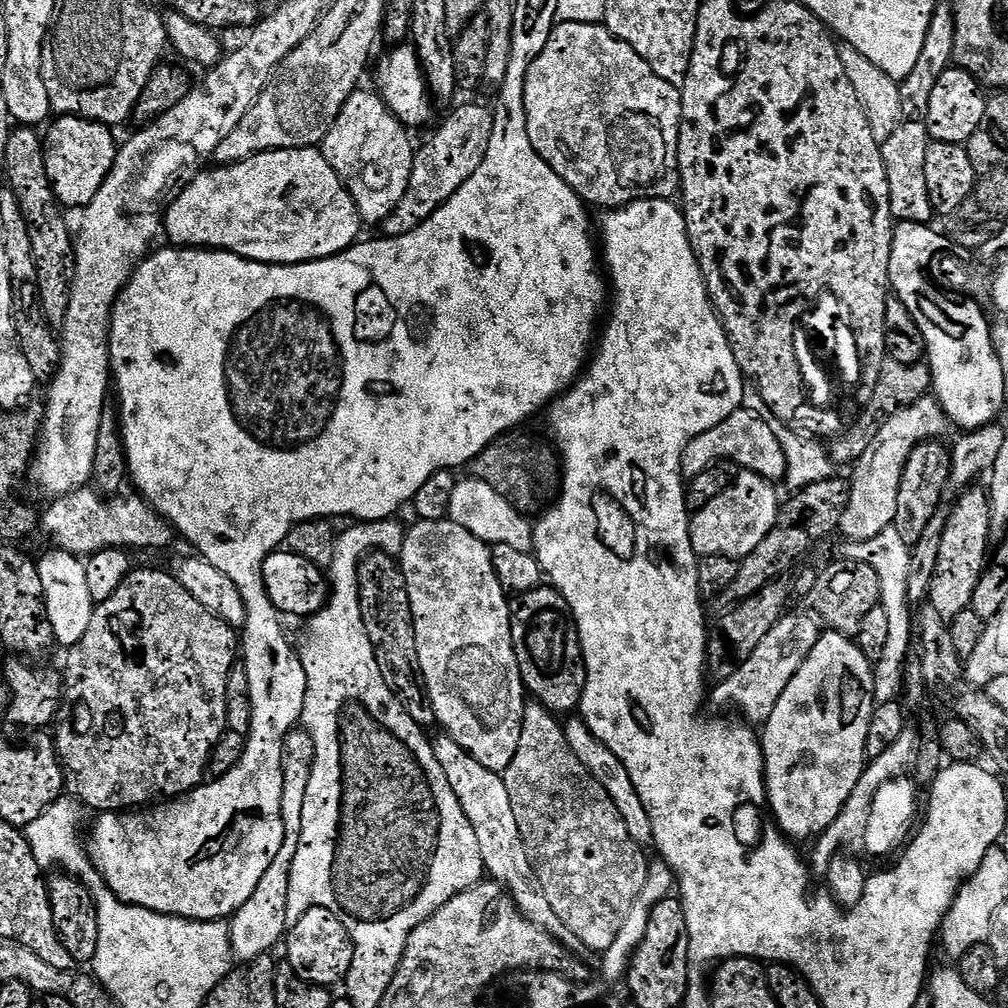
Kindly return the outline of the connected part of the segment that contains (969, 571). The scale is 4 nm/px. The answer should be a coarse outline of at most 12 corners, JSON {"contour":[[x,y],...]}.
{"contour":[[987,491],[948,512],[930,606],[946,622],[971,609],[990,563]]}

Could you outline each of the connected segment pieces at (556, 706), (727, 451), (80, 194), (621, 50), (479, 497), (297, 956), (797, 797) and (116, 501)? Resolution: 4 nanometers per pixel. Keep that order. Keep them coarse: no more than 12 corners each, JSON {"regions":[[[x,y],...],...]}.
{"regions":[[[541,586],[512,608],[527,695],[575,713],[586,662],[564,595]],[[740,407],[682,454],[691,478],[713,462],[769,482],[788,474],[776,432]],[[60,116],[43,137],[65,209],[87,208],[116,161],[113,129]],[[603,23],[526,74],[534,150],[593,209],[681,191],[680,94]],[[457,479],[447,519],[532,552],[533,521],[494,486]],[[311,908],[286,936],[306,982],[347,981],[356,949],[330,910]],[[831,630],[762,725],[764,786],[796,842],[864,773],[873,661]],[[85,486],[51,501],[51,547],[168,548],[178,533],[139,494]]]}

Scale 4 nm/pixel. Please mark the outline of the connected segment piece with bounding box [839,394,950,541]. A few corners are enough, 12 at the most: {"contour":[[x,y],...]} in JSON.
{"contour":[[935,395],[898,410],[851,469],[845,541],[895,525],[902,470],[947,437]]}

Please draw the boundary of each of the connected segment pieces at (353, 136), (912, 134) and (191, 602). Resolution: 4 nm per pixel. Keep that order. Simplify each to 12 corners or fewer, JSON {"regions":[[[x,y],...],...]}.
{"regions":[[[357,90],[322,151],[365,225],[410,186],[409,129]],[[900,123],[882,146],[893,221],[931,225],[928,125]],[[137,567],[67,649],[67,791],[205,783],[238,632]]]}

